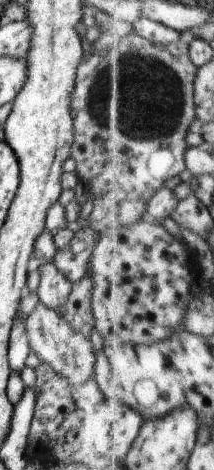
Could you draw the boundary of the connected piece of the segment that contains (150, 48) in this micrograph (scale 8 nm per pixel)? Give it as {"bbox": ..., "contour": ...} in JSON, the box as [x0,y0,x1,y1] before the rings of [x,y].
{"bbox":[68,19,198,229],"contour":[[[123,19],[106,31],[86,33],[83,53],[70,97],[73,143],[68,155],[75,161],[79,190],[89,194],[93,203],[90,224],[96,229],[131,225],[145,217],[149,201],[163,185],[187,169],[187,131],[197,118],[194,97],[198,67],[191,59],[189,41],[157,45],[137,35]]]}

